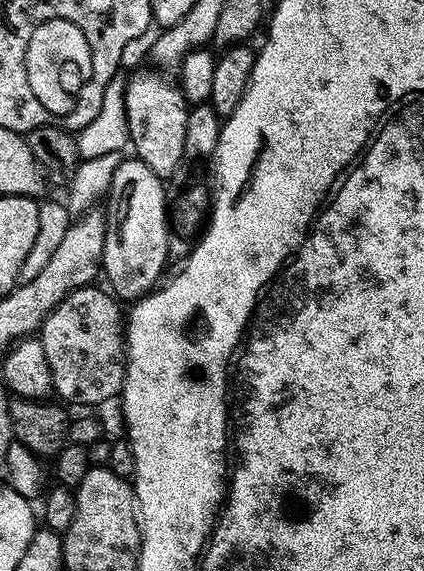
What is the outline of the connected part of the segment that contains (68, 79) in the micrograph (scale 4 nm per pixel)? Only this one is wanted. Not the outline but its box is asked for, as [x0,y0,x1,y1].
[26,20,91,112]

